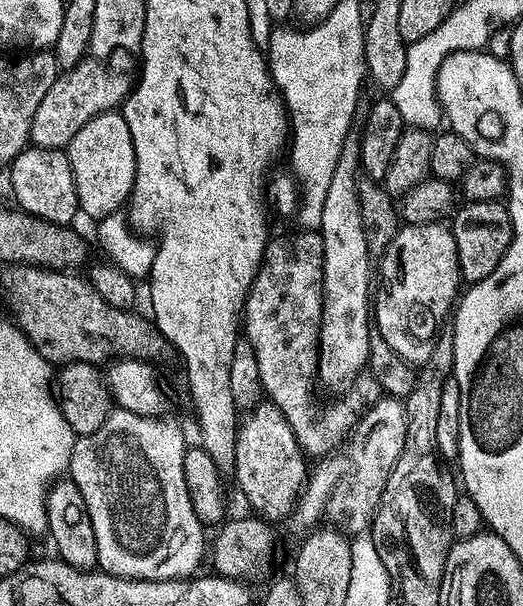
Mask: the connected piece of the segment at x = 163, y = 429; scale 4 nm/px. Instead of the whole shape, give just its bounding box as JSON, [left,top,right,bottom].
[69,409,208,579]

